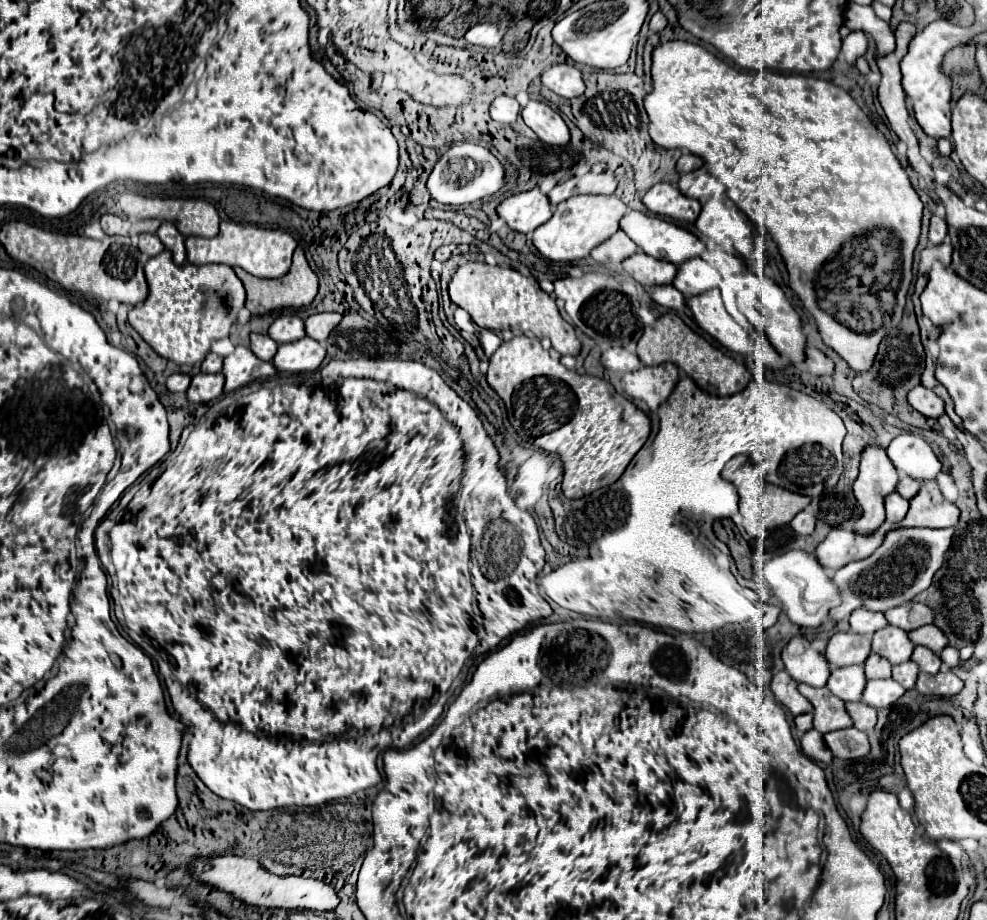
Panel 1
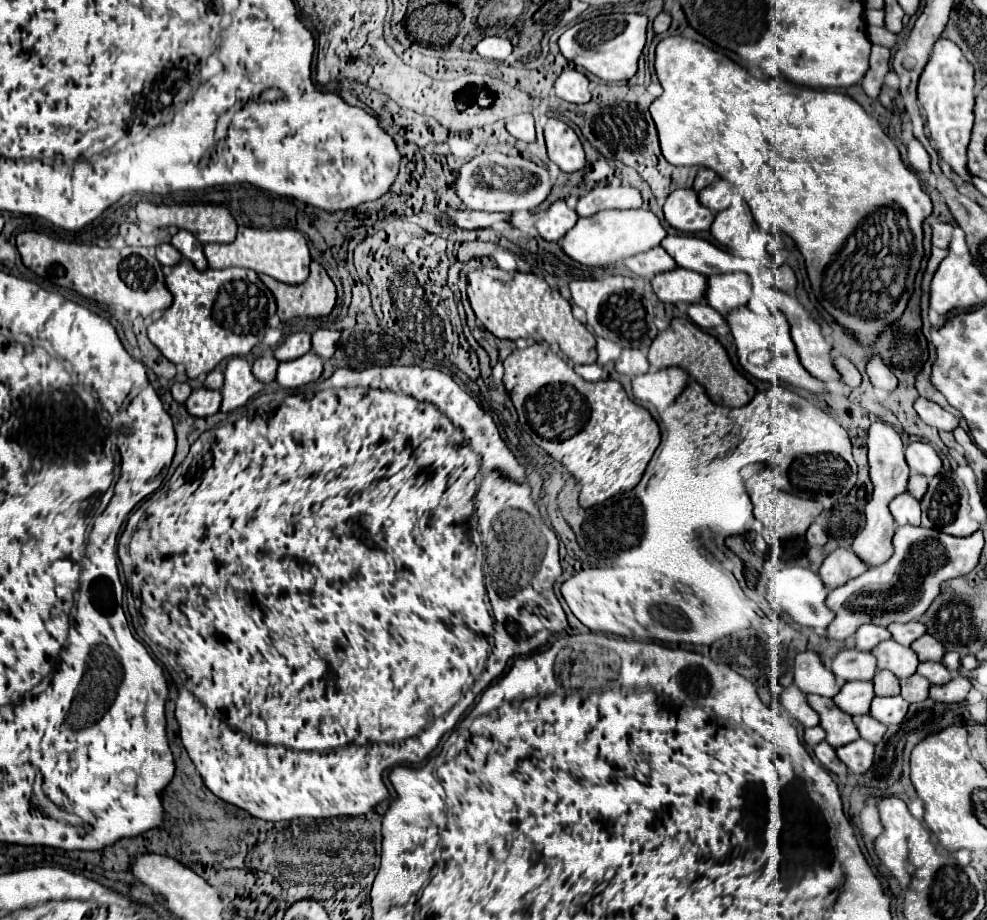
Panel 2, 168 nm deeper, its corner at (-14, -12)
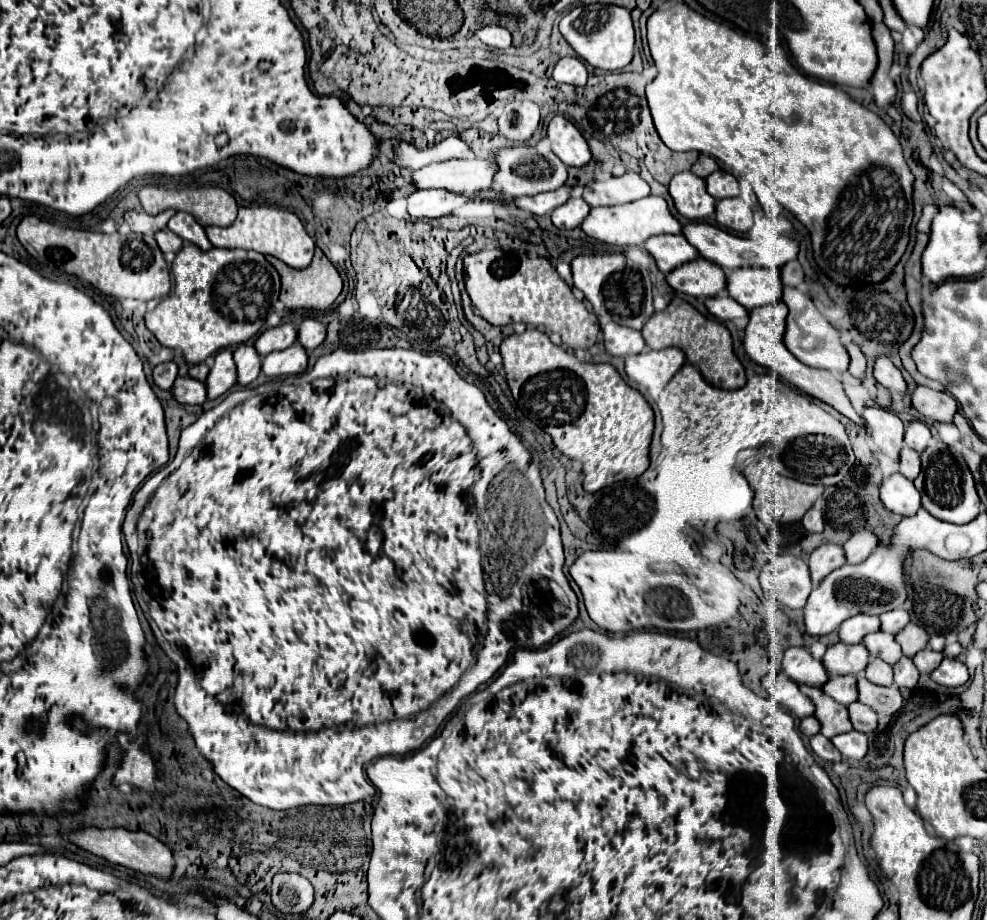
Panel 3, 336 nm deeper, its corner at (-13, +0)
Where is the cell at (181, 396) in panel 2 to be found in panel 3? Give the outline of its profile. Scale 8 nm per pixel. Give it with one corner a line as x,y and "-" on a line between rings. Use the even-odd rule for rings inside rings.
165,362
153,368
153,382
161,388
161,390
171,390
175,378
177,378
177,364
175,362

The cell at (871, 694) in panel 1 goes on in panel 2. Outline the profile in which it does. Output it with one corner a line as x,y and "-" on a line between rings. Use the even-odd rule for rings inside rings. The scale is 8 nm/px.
892,696
894,700
884,700
884,698
874,698
870,704
870,716
876,718
882,724
900,724
902,718
908,712
908,702
902,696

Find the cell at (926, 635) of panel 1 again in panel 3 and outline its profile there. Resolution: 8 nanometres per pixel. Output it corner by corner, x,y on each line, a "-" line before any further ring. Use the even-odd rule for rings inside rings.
909,622
895,638
897,638
899,646
903,648
903,654
909,656
909,658
915,656
915,652
923,650
927,646
927,642
929,642
927,630
923,626
915,624
915,622

